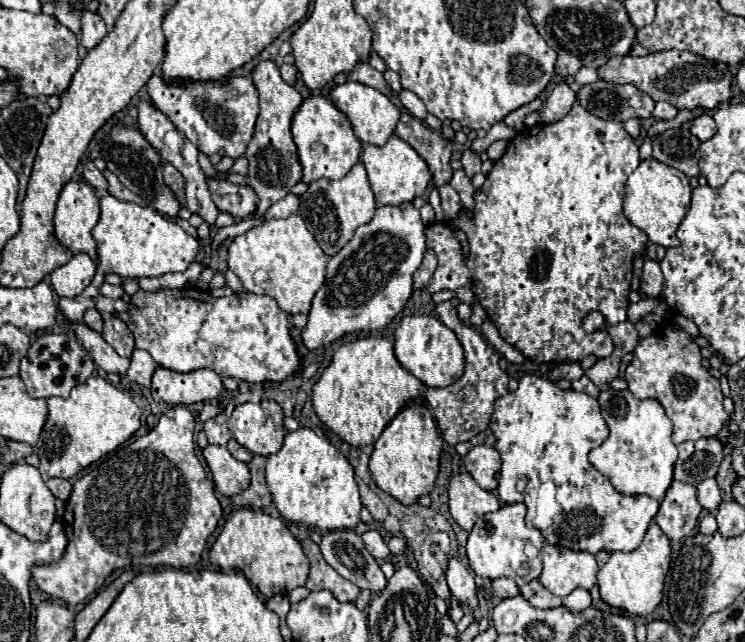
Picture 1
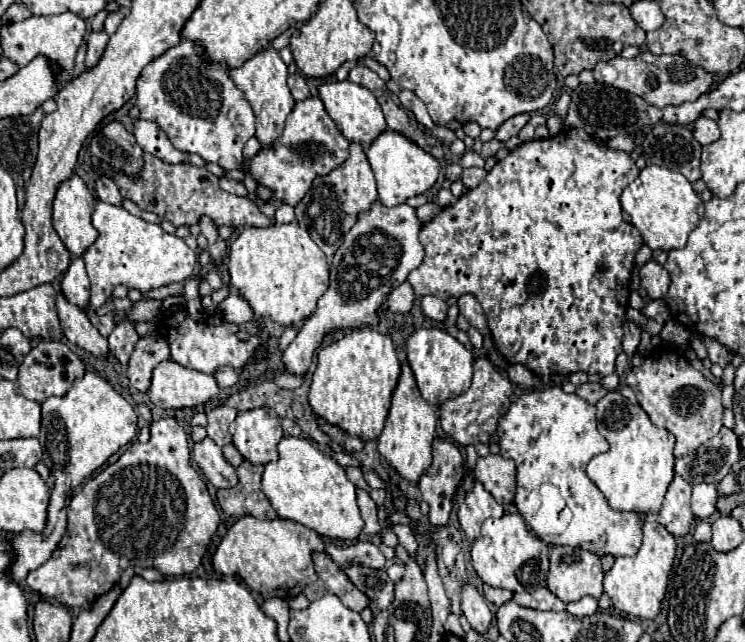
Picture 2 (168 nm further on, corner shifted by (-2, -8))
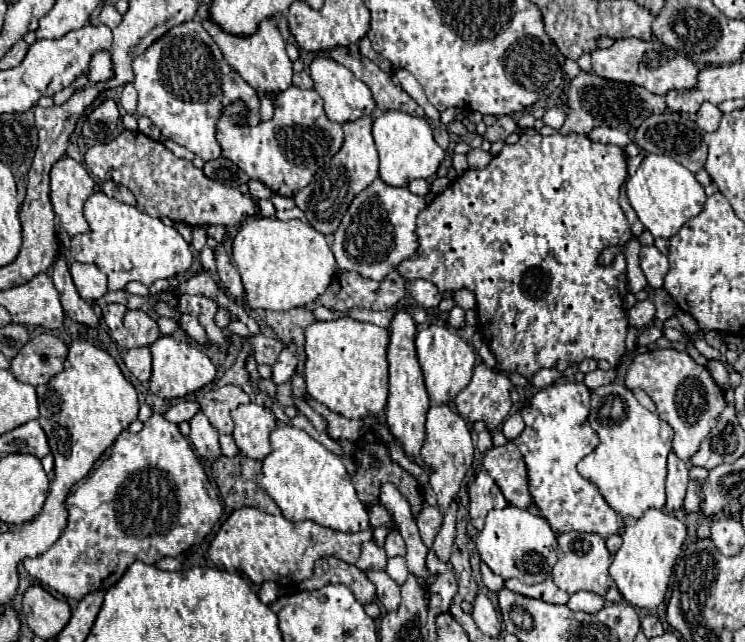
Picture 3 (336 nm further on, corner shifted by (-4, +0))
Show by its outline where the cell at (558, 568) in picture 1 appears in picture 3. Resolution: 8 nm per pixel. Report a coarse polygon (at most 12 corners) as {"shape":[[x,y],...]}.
{"shape":[[559,534],[553,582],[605,596],[613,556],[599,534]]}

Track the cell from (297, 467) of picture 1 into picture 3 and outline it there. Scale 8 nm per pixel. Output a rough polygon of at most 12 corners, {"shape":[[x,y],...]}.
{"shape":[[305,430],[271,432],[259,486],[291,522],[371,528],[343,462]]}

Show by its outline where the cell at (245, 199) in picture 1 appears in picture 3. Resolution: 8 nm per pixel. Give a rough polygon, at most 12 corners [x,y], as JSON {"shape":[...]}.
{"shape":[[123,130],[89,148],[101,182],[189,226],[235,226],[251,196],[161,142]]}

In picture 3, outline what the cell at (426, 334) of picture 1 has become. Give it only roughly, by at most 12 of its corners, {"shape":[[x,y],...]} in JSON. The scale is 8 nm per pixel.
{"shape":[[445,326],[417,334],[431,404],[469,384],[475,350]]}

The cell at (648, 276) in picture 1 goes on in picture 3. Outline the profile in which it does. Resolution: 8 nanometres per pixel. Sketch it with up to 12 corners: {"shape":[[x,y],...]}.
{"shape":[[641,246],[641,268],[651,288],[669,272],[667,256]]}

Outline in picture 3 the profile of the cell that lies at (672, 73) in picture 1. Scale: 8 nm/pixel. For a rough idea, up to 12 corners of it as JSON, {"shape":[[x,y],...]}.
{"shape":[[619,38],[593,72],[653,94],[693,88],[699,68],[659,40]]}

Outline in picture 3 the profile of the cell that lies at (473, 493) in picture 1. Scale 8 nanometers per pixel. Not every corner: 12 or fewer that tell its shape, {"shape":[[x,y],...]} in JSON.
{"shape":[[487,472],[469,486],[469,516],[483,530],[489,510],[508,505]]}

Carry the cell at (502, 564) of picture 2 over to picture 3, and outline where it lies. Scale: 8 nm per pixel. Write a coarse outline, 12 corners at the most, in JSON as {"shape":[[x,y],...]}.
{"shape":[[517,506],[491,510],[475,538],[499,576],[551,578],[557,534]]}

